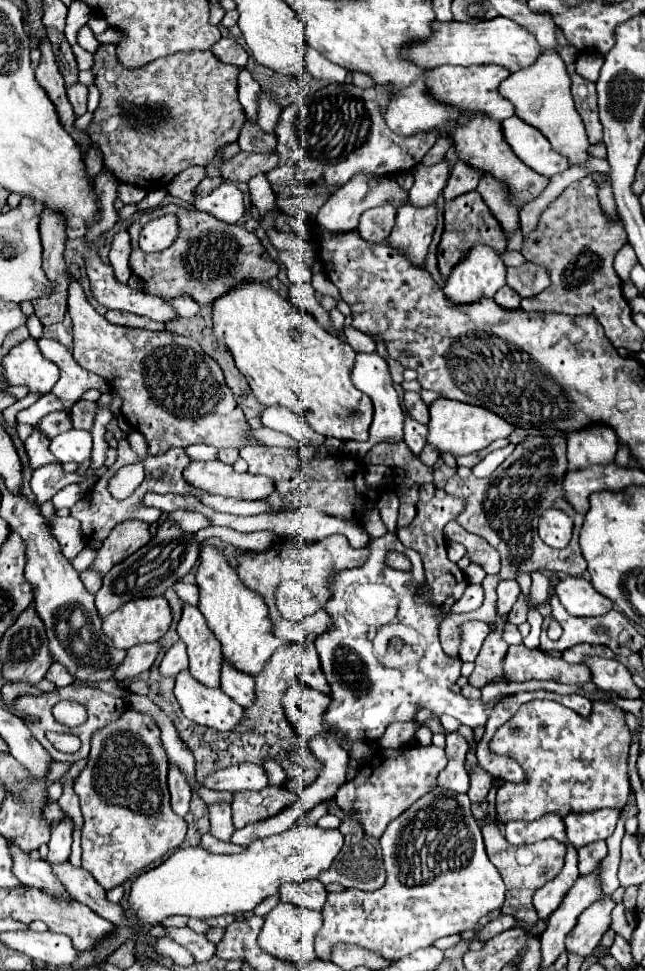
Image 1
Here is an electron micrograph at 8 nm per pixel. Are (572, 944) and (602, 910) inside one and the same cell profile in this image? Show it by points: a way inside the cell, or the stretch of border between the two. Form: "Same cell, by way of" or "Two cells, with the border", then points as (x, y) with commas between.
Same cell, by way of (590, 930)

